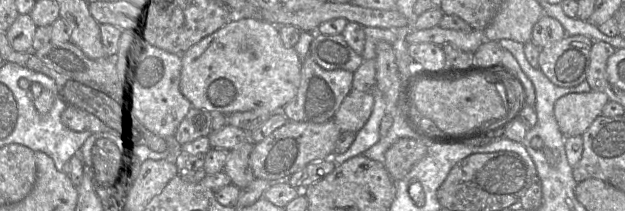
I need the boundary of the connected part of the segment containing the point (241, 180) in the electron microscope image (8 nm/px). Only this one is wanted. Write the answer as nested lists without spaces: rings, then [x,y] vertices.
[[[245,141],[242,145],[229,150],[229,154],[223,169],[230,179],[231,184],[240,189],[246,188],[256,177],[249,163],[249,157],[254,143]]]

